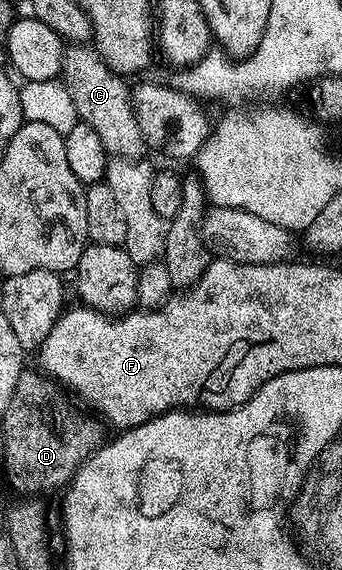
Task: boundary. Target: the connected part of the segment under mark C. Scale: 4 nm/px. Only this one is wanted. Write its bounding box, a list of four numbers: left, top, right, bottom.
[60,44,146,159]

